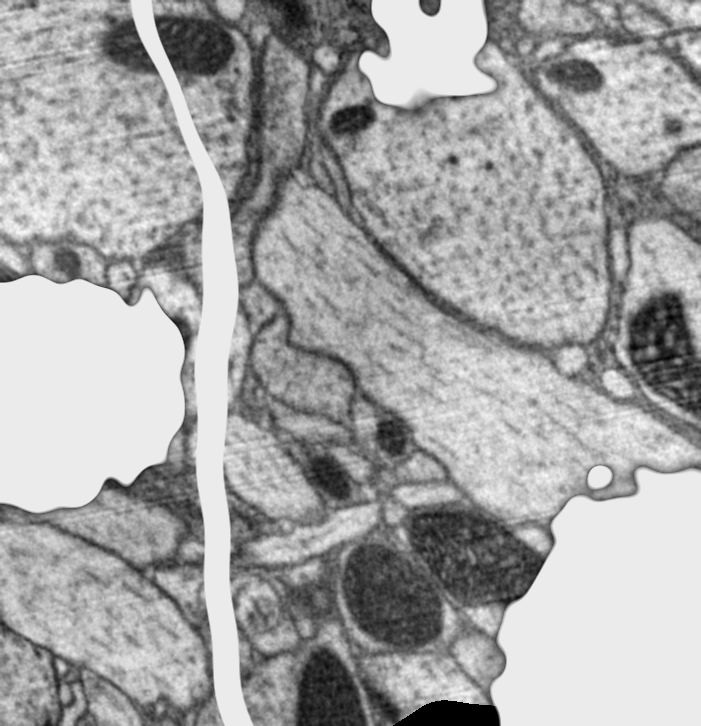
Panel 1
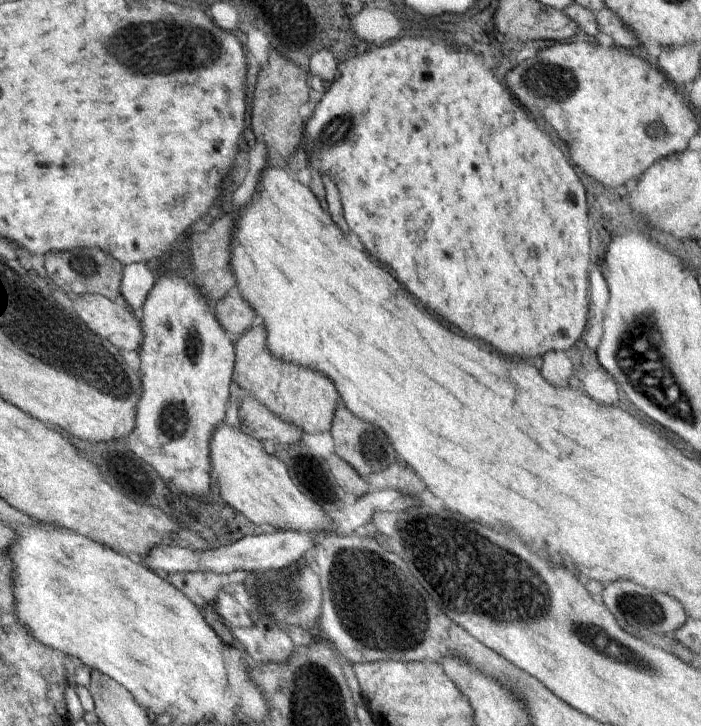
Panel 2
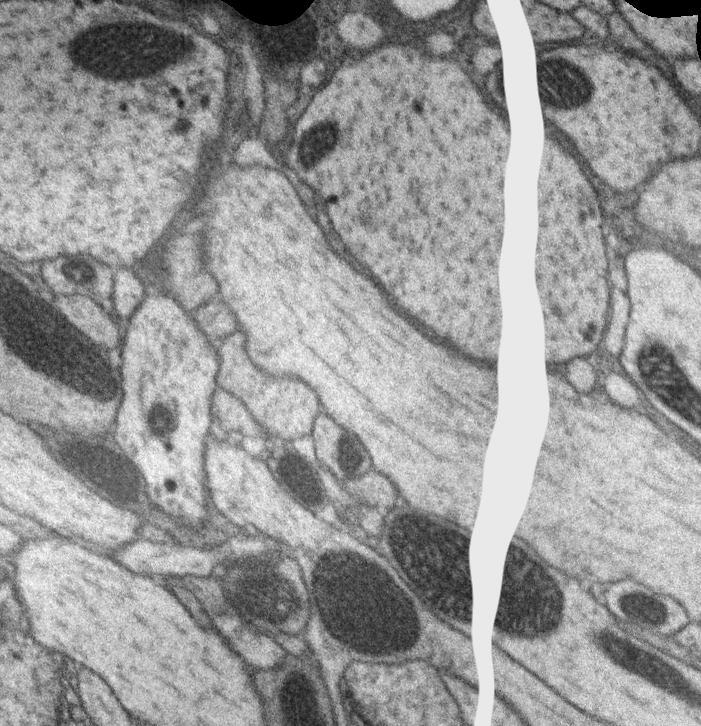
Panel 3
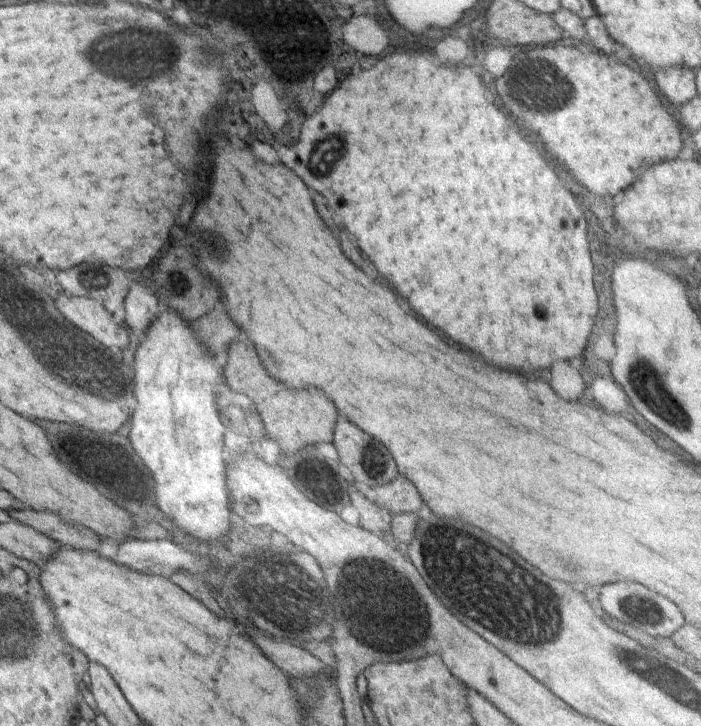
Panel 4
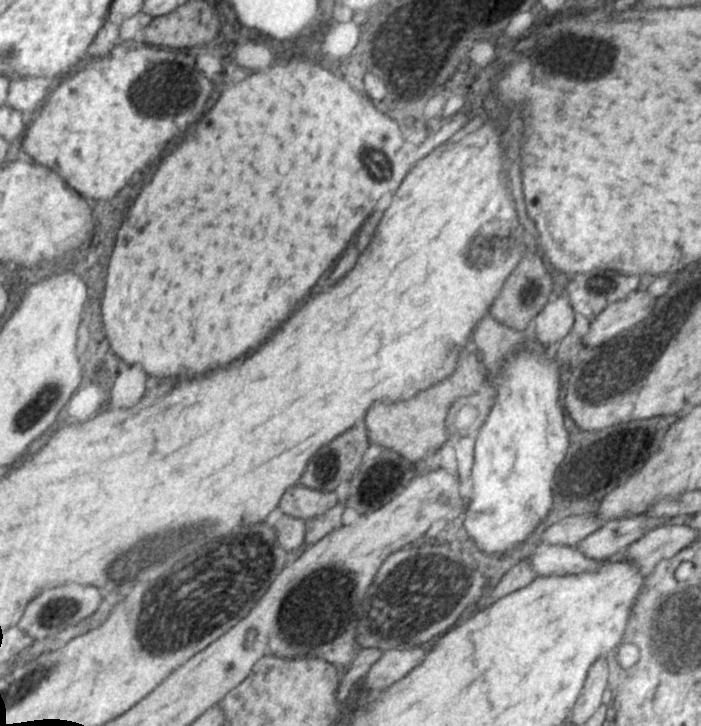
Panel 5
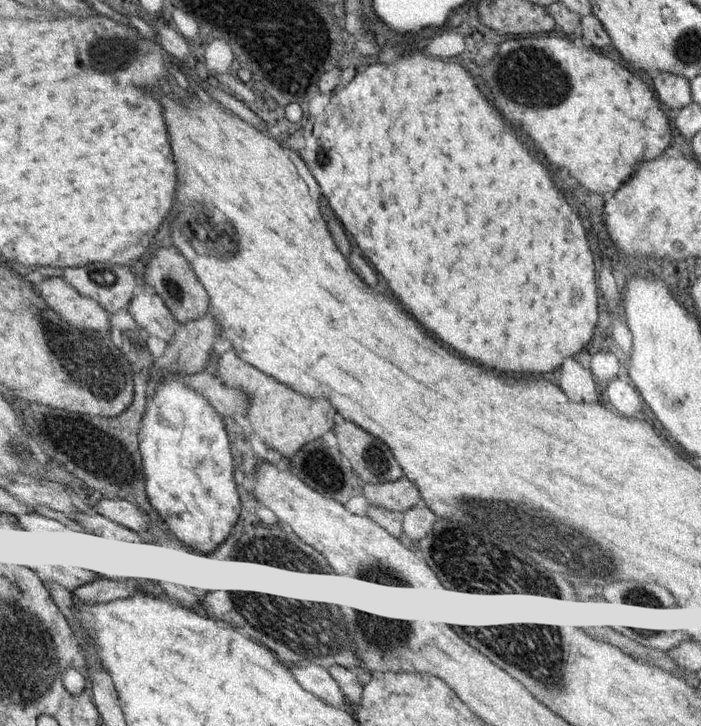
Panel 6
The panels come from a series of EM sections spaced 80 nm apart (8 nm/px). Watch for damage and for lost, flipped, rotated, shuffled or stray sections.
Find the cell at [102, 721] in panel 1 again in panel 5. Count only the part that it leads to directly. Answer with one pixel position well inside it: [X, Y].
[596, 680]

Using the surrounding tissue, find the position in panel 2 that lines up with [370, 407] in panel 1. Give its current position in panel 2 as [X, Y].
[352, 409]

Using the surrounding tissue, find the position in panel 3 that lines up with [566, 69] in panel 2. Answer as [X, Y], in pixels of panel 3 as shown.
[581, 69]

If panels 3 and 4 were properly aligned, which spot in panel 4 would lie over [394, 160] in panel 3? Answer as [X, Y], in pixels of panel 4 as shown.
[409, 160]

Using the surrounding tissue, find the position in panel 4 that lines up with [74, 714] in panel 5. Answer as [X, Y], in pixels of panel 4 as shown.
[626, 714]

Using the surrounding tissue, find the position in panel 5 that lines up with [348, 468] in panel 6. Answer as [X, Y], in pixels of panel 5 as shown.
[353, 482]

